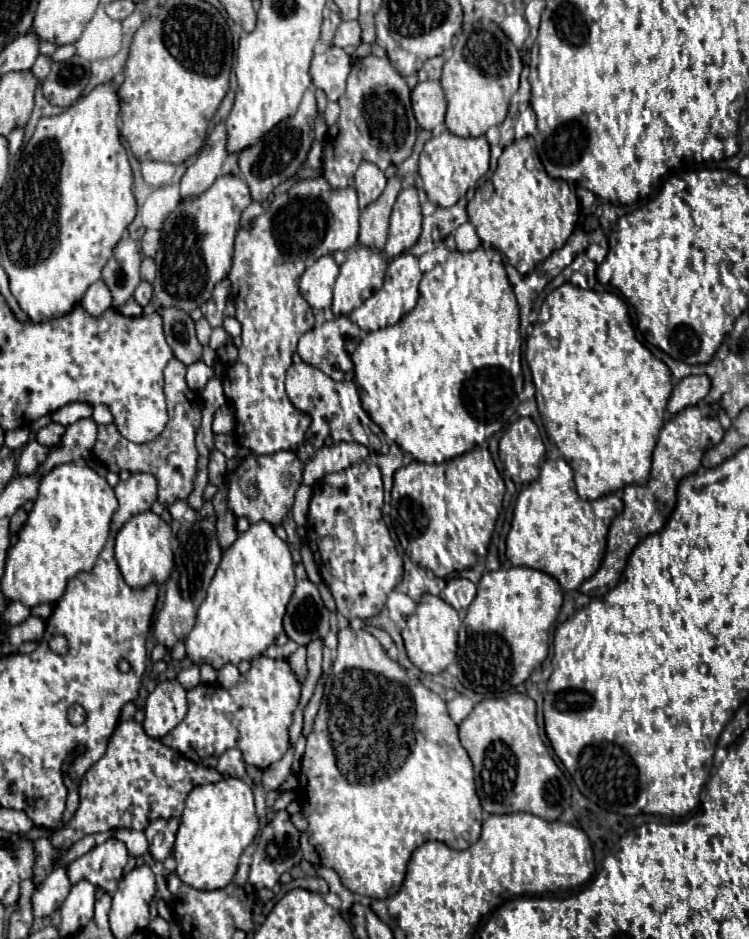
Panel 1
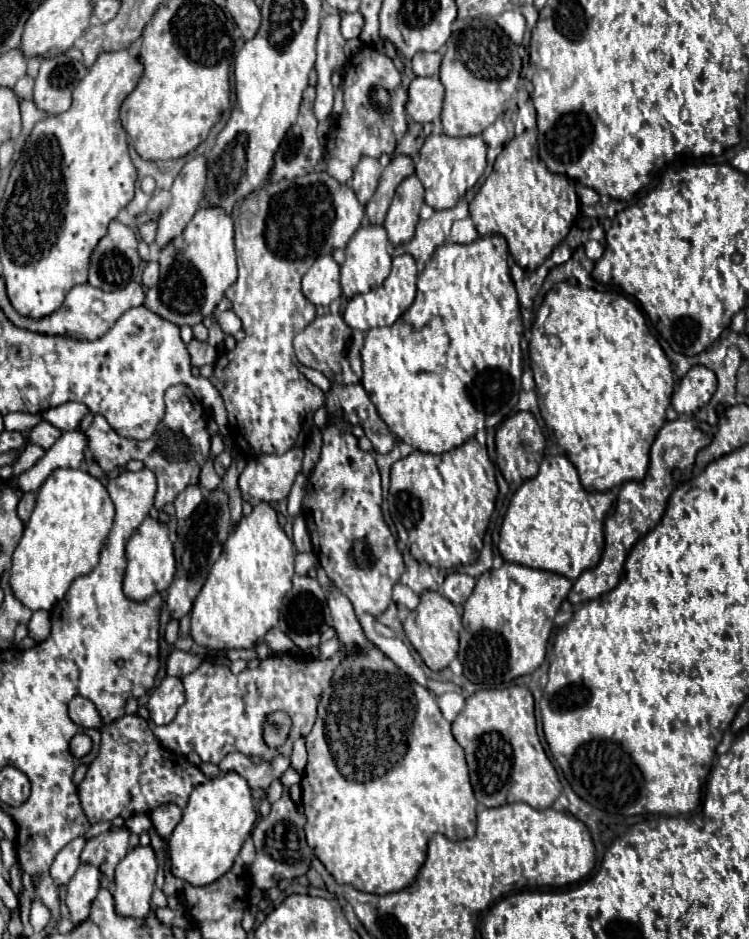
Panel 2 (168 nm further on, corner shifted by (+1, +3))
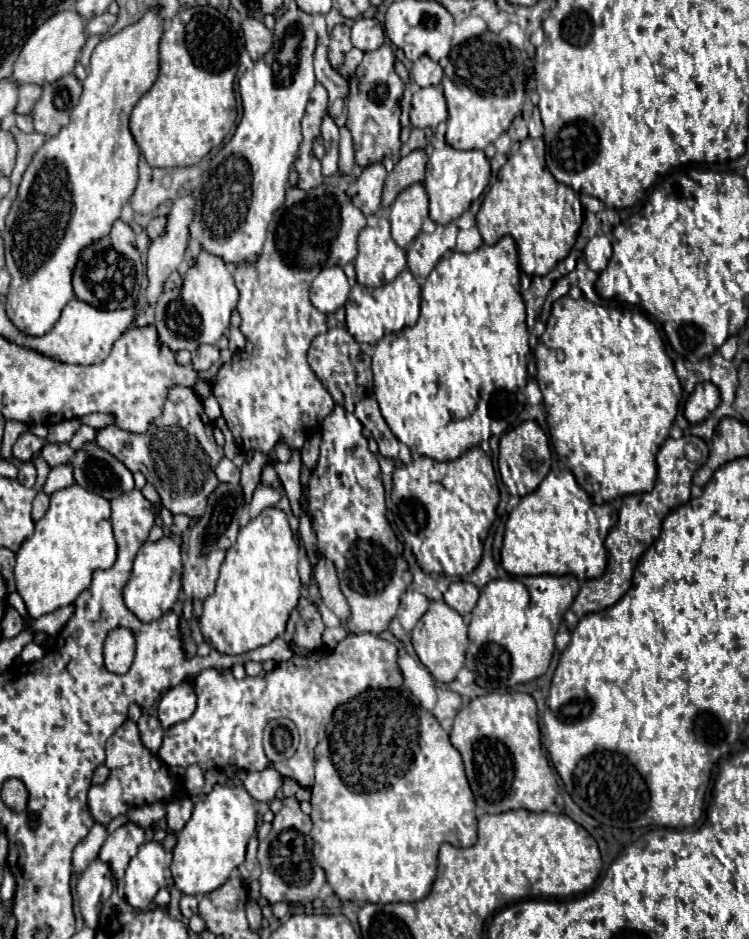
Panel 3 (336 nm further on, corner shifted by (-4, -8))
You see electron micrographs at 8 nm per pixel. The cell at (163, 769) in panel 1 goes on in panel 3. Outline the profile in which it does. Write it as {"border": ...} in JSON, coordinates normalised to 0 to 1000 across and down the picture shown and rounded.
{"border":[[[168,767],[142,790],[142,816],[147,818],[147,826],[139,835],[123,837],[117,843],[117,860],[126,875],[144,880],[144,875],[160,867],[171,867],[171,863],[206,854],[227,854],[248,848],[243,839],[243,829],[232,829],[224,824],[224,816],[214,807],[208,807],[187,788],[187,777],[176,767]]]}

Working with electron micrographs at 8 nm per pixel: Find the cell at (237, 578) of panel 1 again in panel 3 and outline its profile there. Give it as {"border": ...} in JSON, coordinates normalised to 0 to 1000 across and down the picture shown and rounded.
{"border":[[[352,541],[318,567],[315,579],[302,588],[302,596],[294,605],[294,616],[283,635],[272,639],[272,654],[267,658],[267,671],[272,682],[296,696],[326,696],[355,688],[368,677],[379,675],[385,656],[401,637],[398,613],[398,579],[390,573],[385,552],[374,541]]]}

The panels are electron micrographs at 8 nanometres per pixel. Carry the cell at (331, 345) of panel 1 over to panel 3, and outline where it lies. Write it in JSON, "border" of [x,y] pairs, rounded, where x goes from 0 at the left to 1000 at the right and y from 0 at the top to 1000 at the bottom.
{"border":[[[441,349],[435,356],[427,356],[417,362],[411,373],[411,388],[419,394],[419,398],[427,403],[433,413],[441,417],[449,430],[462,432],[470,437],[470,432],[486,424],[486,420],[497,420],[497,383],[499,368],[475,364],[462,349]]]}

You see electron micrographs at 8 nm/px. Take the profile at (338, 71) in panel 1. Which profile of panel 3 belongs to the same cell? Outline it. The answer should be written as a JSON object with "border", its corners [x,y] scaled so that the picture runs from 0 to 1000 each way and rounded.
{"border":[[[462,134],[454,136],[454,170],[451,170],[451,185],[462,187],[473,177],[473,158],[470,158],[470,145]]]}

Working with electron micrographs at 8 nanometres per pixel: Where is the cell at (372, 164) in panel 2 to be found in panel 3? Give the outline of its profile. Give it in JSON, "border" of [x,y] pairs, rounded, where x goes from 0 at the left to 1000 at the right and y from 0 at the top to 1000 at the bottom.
{"border":[[[494,175],[483,181],[483,185],[465,198],[462,207],[470,211],[473,219],[478,219],[489,230],[502,228],[507,224],[510,200],[518,183],[510,175]]]}

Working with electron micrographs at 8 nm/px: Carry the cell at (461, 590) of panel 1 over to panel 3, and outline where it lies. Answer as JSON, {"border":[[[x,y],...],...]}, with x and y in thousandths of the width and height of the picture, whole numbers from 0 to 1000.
{"border":[[[603,620],[593,633],[593,641],[614,656],[619,656],[633,650],[638,641],[638,626],[628,620]]]}

